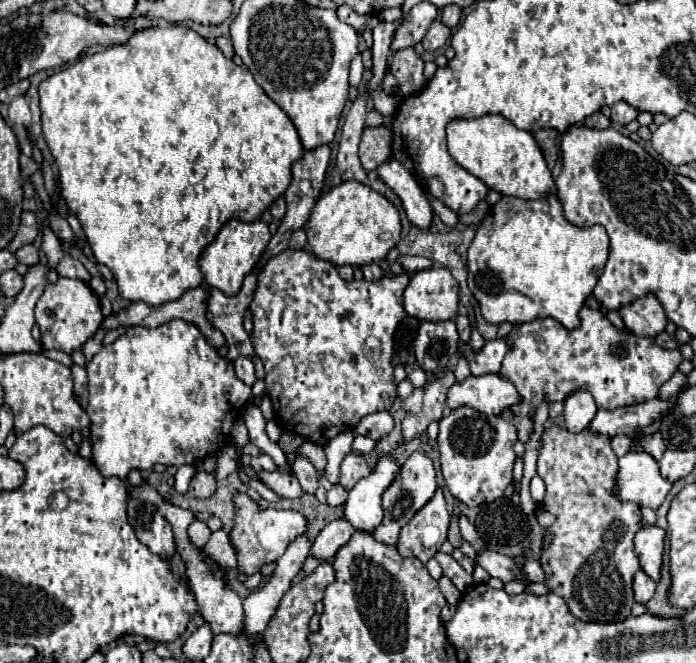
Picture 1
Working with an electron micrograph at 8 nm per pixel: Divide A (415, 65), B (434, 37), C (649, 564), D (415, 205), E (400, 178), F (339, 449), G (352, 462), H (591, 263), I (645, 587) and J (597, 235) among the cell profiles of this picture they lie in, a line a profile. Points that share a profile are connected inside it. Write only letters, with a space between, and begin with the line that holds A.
A
B
C
D E
F
G
H J
I

